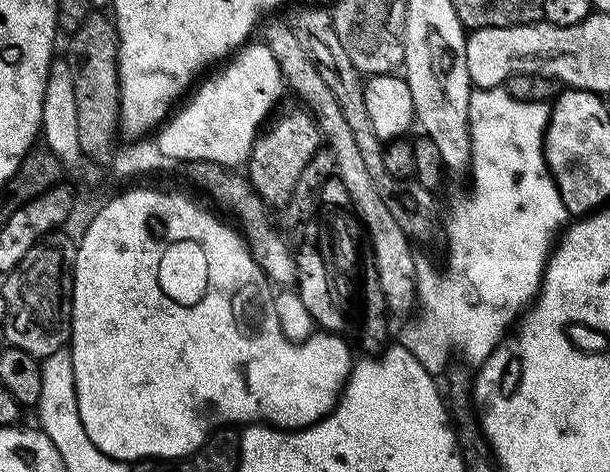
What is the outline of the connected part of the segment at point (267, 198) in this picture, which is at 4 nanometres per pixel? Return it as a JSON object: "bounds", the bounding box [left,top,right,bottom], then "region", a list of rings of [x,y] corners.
{"bounds":[245,109,321,208],"region":[[[299,109],[293,111],[292,114],[283,114],[279,119],[276,117],[256,137],[251,156],[245,163],[247,179],[253,184],[257,195],[265,203],[276,202],[279,208],[286,207],[293,187],[297,185],[297,180],[305,169],[305,164],[309,164],[309,160],[313,160],[313,156],[321,149],[318,124],[306,109]]]}

